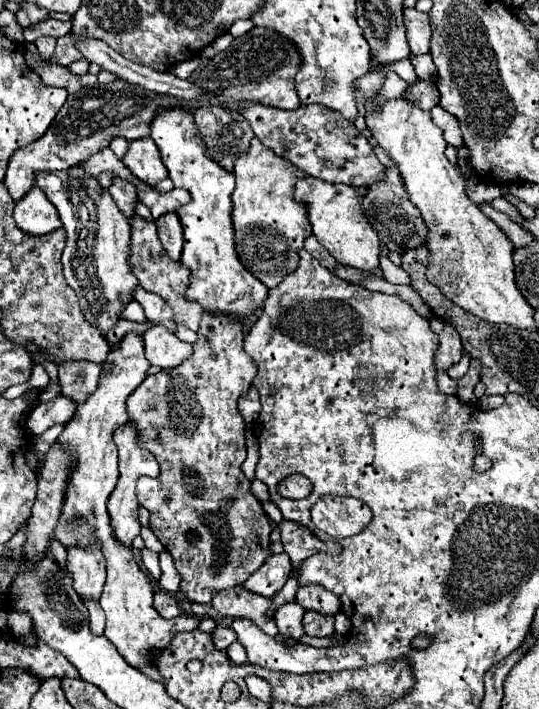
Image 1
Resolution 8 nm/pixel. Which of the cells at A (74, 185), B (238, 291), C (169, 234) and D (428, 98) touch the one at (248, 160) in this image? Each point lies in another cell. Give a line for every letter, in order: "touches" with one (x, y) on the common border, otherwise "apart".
A: apart
B: touches (234, 237)
C: apart
D: apart

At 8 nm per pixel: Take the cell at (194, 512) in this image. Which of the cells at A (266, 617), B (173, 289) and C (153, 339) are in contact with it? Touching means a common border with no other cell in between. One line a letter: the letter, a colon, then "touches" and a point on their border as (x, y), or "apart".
A: touches (223, 589)
B: touches (199, 322)
C: touches (181, 362)

